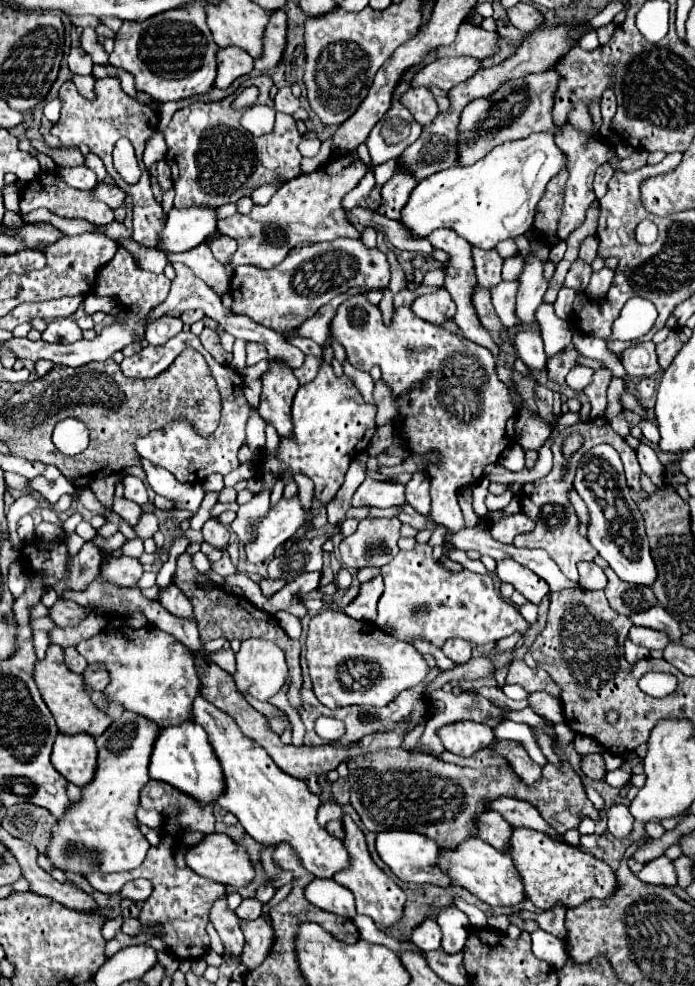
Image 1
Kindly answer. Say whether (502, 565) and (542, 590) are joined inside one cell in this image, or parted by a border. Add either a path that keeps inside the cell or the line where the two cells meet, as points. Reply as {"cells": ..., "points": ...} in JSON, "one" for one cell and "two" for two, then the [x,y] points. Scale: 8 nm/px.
{"cells":"one","points":[[533,593]]}

